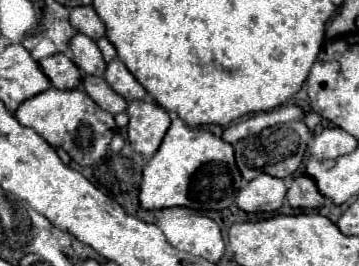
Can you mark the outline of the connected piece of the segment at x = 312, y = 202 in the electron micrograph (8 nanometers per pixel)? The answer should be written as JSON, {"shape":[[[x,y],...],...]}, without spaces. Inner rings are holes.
{"shape":[[[307,176],[295,178],[287,188],[287,202],[293,208],[305,208],[305,210],[319,210],[325,202],[325,198],[317,192],[315,184]]]}

